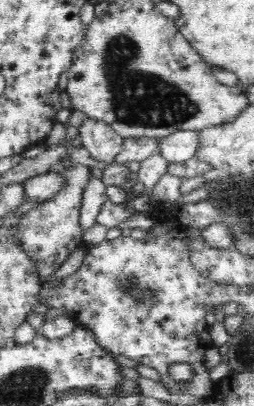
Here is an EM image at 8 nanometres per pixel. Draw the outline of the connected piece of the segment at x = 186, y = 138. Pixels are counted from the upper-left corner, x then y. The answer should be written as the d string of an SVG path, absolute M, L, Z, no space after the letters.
M178 130L168 137L160 138L160 149L169 162L187 162L196 157L202 146L198 130Z

